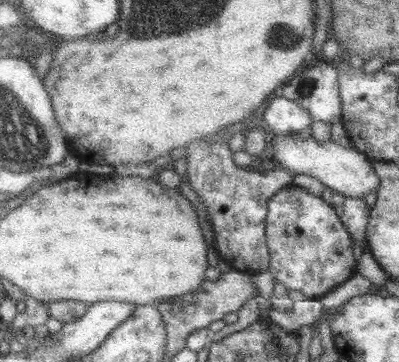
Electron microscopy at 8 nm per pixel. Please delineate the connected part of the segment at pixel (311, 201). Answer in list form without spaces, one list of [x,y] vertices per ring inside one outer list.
[[[293,184],[277,192],[270,200],[269,208],[267,233],[272,262],[268,271],[288,289],[298,290],[310,299],[321,298],[358,271],[360,261],[355,260],[353,254],[352,233],[341,220],[340,213],[324,198]]]

